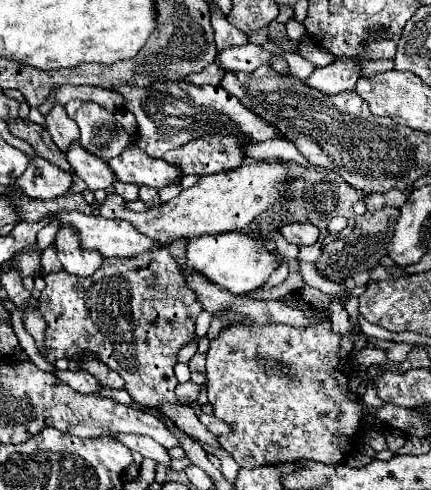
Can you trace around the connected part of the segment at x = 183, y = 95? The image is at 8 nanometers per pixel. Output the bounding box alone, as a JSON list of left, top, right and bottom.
[115,80,279,158]

